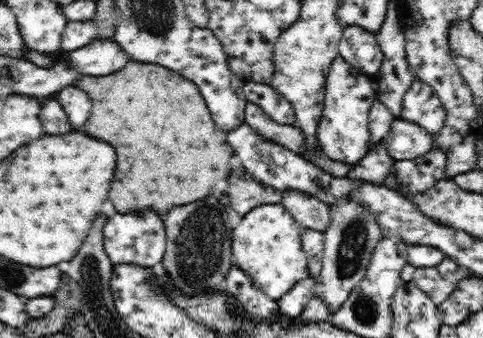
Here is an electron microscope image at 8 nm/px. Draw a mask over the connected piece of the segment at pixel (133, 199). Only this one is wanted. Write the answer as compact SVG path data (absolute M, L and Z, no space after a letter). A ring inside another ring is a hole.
M130 60L122 71L106 77L82 76L75 83L90 95L94 109L86 123L86 133L104 139L116 147L118 165L108 197L112 199L116 211L140 211L146 207L156 209L159 215L170 211L174 205L186 205L194 199L204 199L208 195L220 195L229 185L232 146L226 139L226 132L218 131L204 96L198 86L178 72L158 64Z

